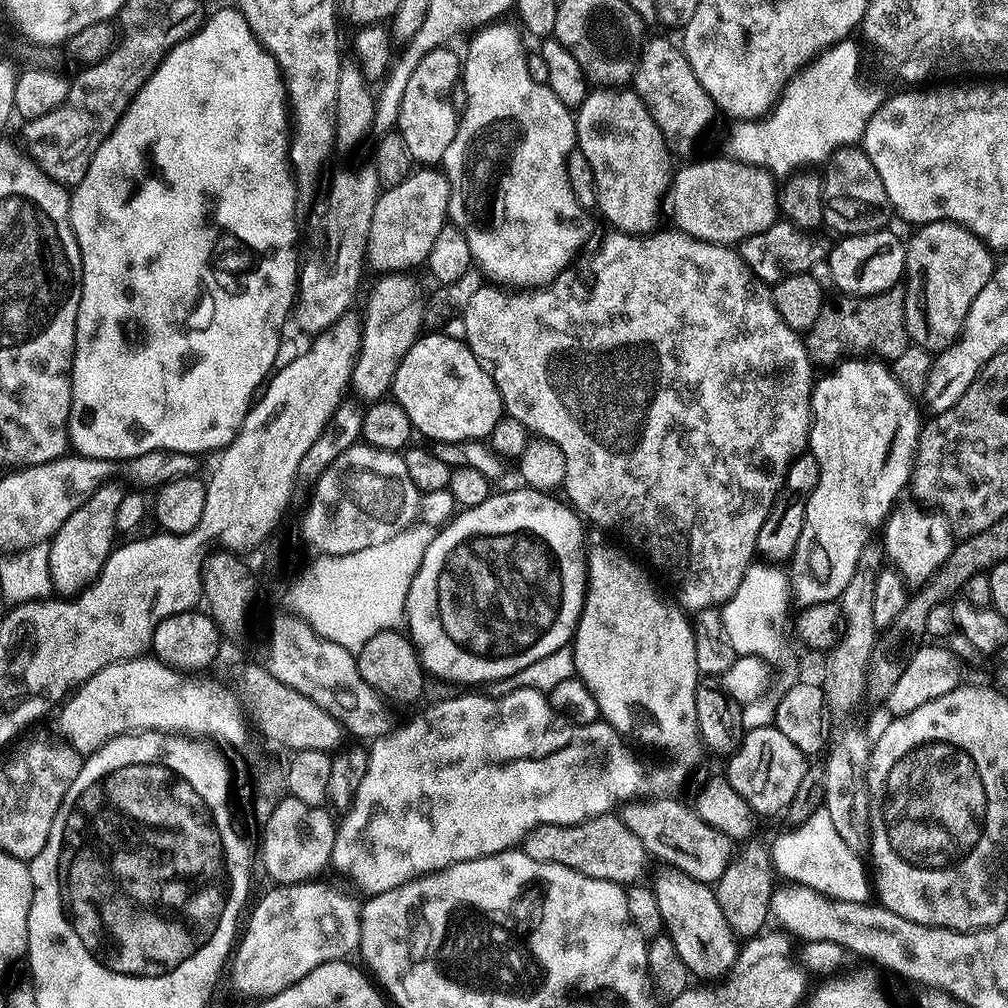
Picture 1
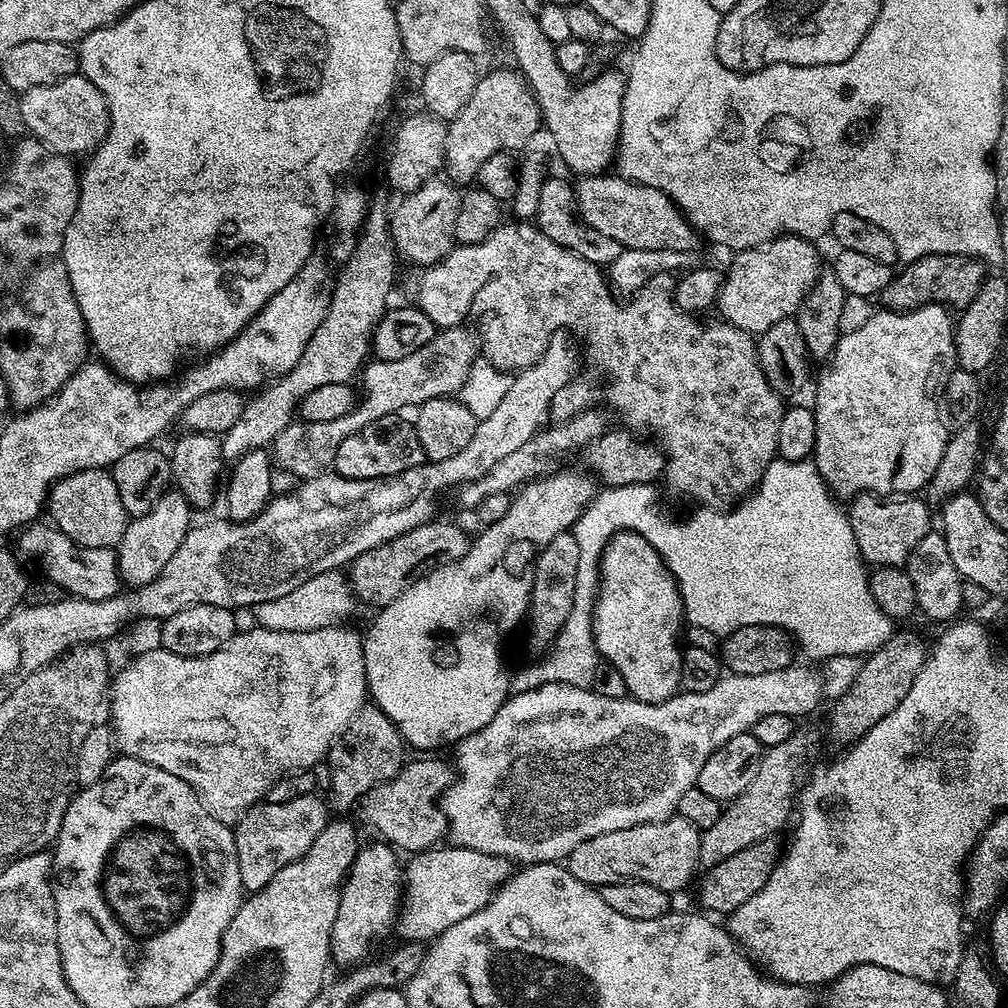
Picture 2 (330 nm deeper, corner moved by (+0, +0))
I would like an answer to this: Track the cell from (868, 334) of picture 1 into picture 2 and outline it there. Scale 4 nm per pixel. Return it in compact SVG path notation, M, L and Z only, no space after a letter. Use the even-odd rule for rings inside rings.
M934 254L907 261L904 268L893 275L892 281L881 290L878 304L889 312L909 312L927 304L951 306L955 300L971 302L980 292L986 279L985 261L974 256Z

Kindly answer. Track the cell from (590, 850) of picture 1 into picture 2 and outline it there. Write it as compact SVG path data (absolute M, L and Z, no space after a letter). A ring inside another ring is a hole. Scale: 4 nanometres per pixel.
M678 814L667 820L651 820L648 824L598 834L582 842L566 858L568 873L578 882L593 886L616 884L620 880L641 880L658 886L663 892L675 894L697 875L700 864L700 833L690 822Z

